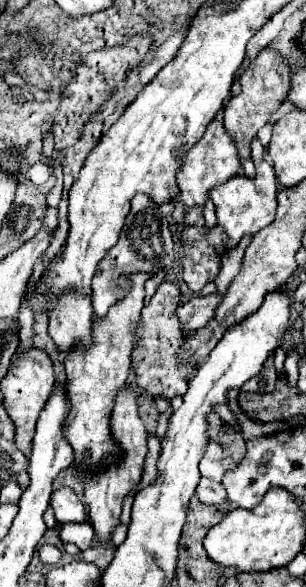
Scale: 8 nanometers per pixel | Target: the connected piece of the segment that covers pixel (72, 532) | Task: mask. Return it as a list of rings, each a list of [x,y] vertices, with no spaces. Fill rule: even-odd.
[[[84,522],[84,524],[62,524],[60,538],[62,538],[62,542],[72,542],[80,550],[86,550],[86,548],[90,548],[90,542],[94,538],[94,530],[88,522]]]

